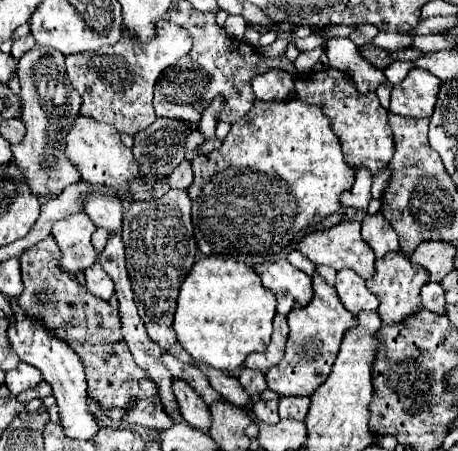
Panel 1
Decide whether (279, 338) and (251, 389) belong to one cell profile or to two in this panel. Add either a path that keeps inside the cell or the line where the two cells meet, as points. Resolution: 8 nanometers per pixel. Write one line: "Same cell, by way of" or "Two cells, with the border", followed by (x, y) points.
Two cells, with the border (245, 368), (258, 370), (266, 373)

